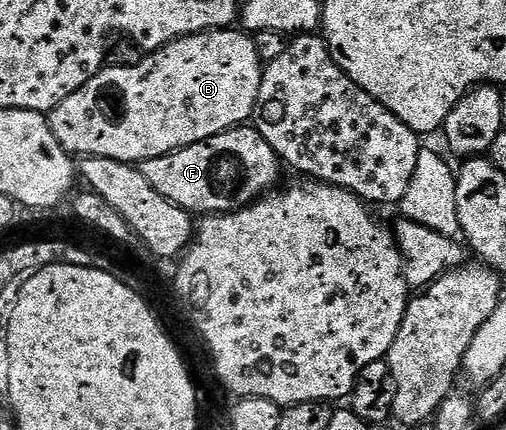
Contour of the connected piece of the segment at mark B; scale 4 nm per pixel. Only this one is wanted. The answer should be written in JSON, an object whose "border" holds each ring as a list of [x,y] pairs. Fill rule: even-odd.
{"border":[[[218,29],[216,31],[204,31],[194,35],[185,35],[181,39],[171,41],[165,47],[160,47],[157,51],[146,54],[142,63],[137,63],[134,67],[112,67],[106,66],[95,77],[83,85],[67,101],[63,101],[54,111],[48,112],[47,118],[51,125],[51,133],[59,141],[59,145],[74,157],[88,157],[98,155],[114,159],[120,163],[131,163],[140,165],[148,159],[158,159],[164,155],[170,155],[173,151],[183,149],[187,145],[195,145],[199,141],[207,141],[207,137],[215,137],[219,133],[229,131],[232,127],[240,127],[248,124],[254,118],[257,110],[257,98],[259,97],[259,85],[261,84],[261,72],[263,64],[259,53],[255,49],[252,38],[241,29]]]}

